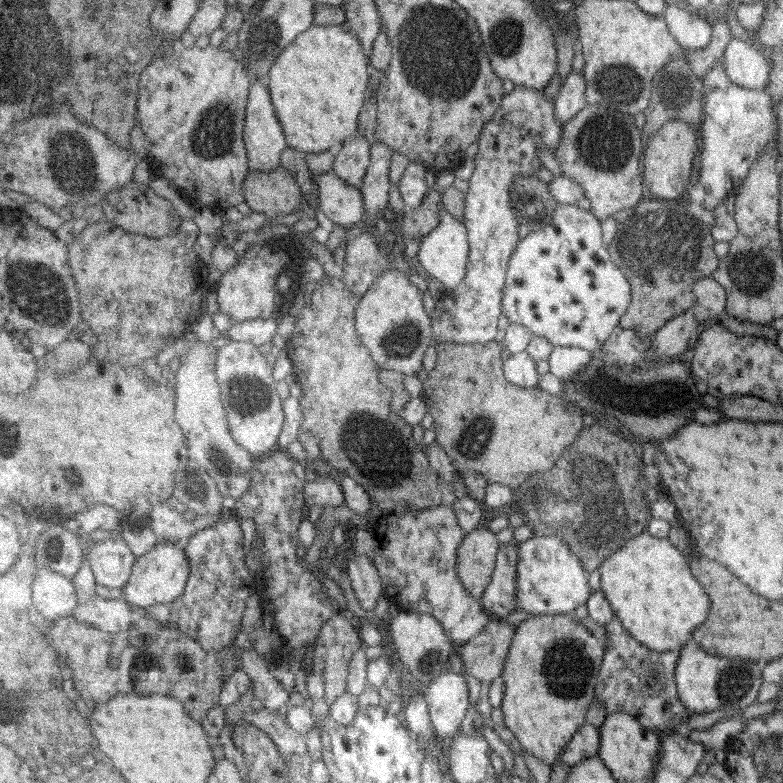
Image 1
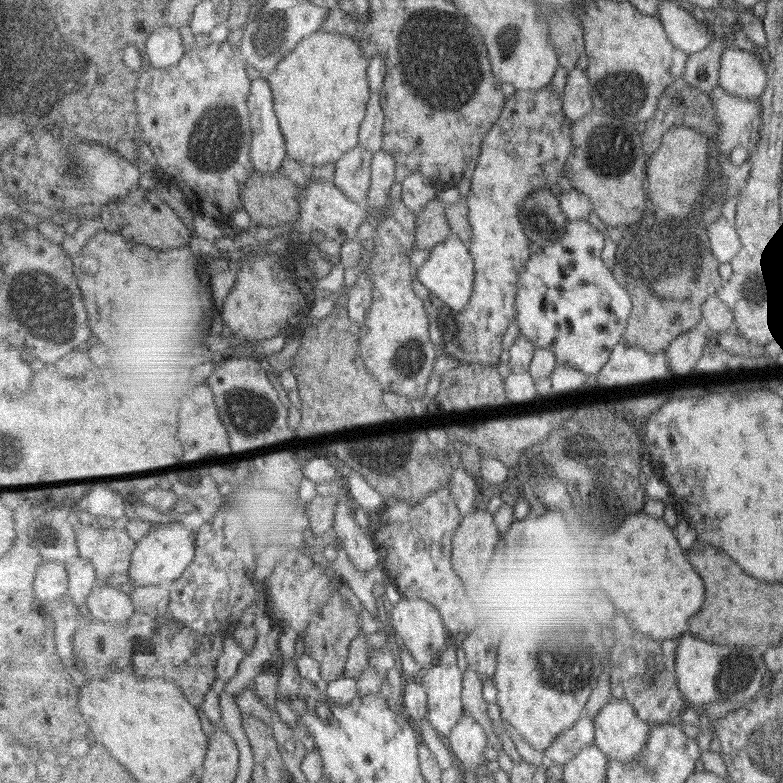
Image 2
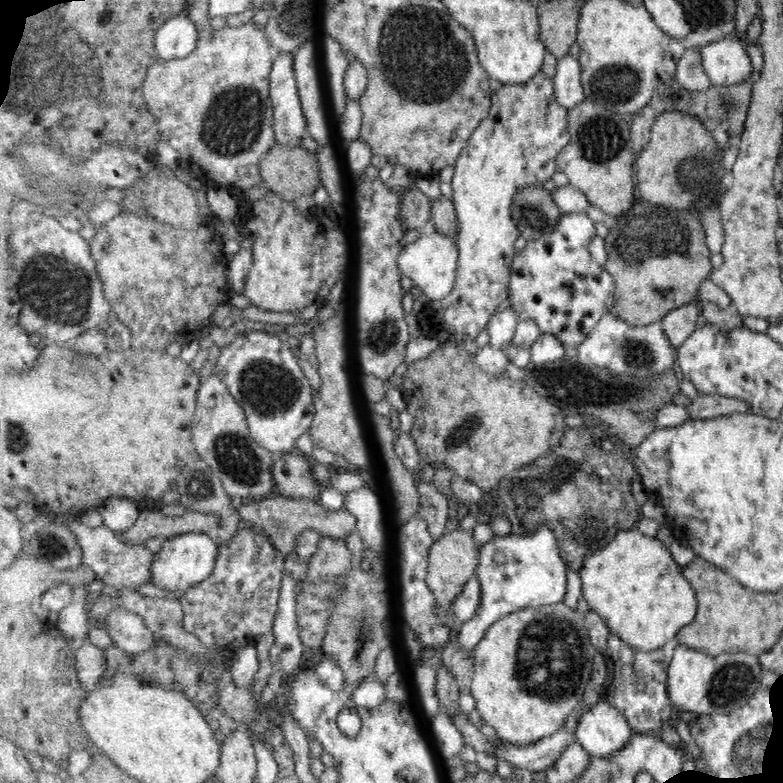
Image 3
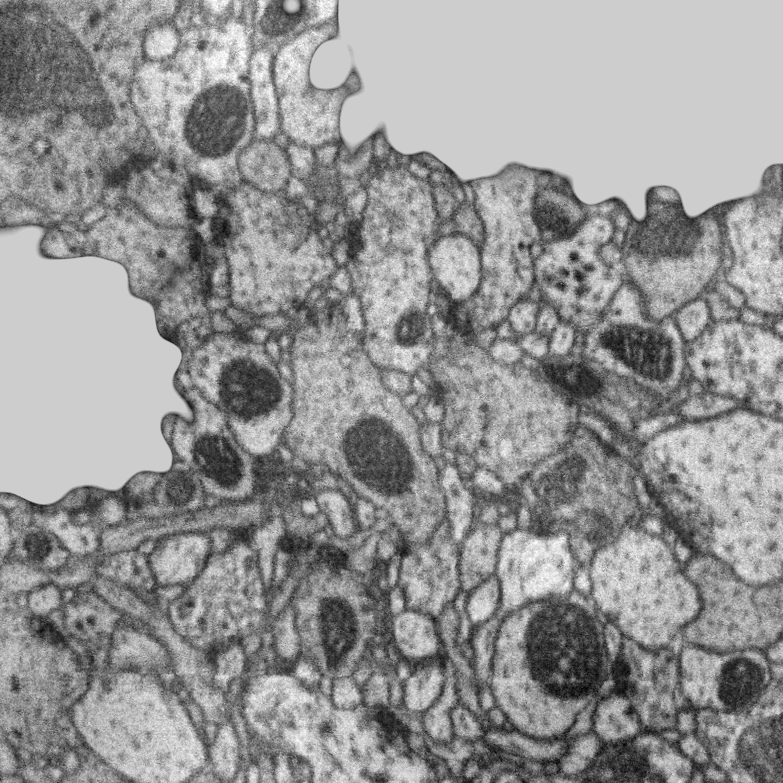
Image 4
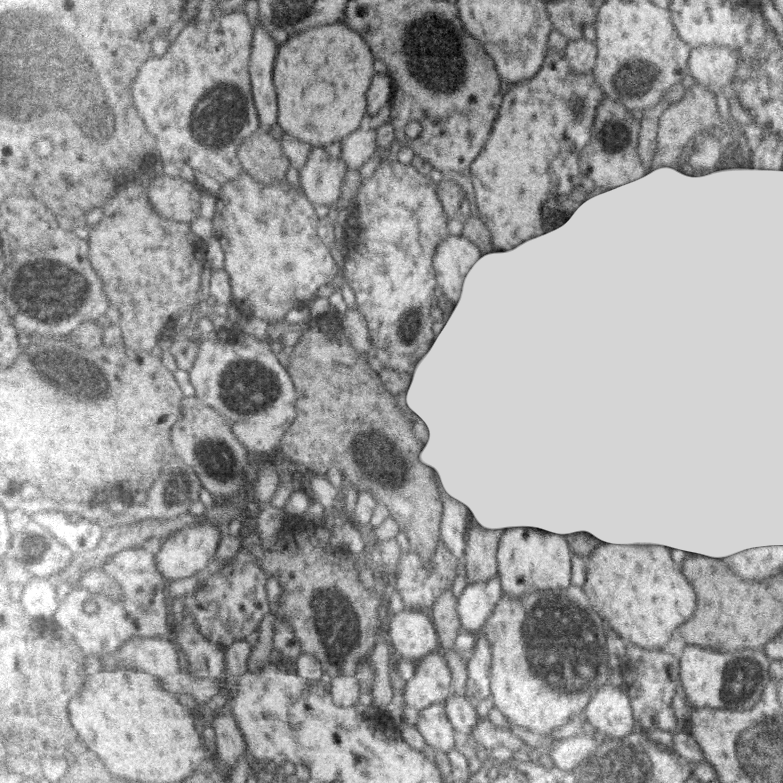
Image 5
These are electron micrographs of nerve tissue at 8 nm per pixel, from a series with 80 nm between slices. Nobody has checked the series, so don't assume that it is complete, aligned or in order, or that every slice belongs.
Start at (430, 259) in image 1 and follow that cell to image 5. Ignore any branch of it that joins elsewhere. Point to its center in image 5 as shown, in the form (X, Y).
(459, 263)

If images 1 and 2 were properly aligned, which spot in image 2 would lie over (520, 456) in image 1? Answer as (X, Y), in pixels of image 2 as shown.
(517, 431)

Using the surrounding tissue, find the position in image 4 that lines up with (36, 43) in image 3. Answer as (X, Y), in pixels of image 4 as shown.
(29, 44)

